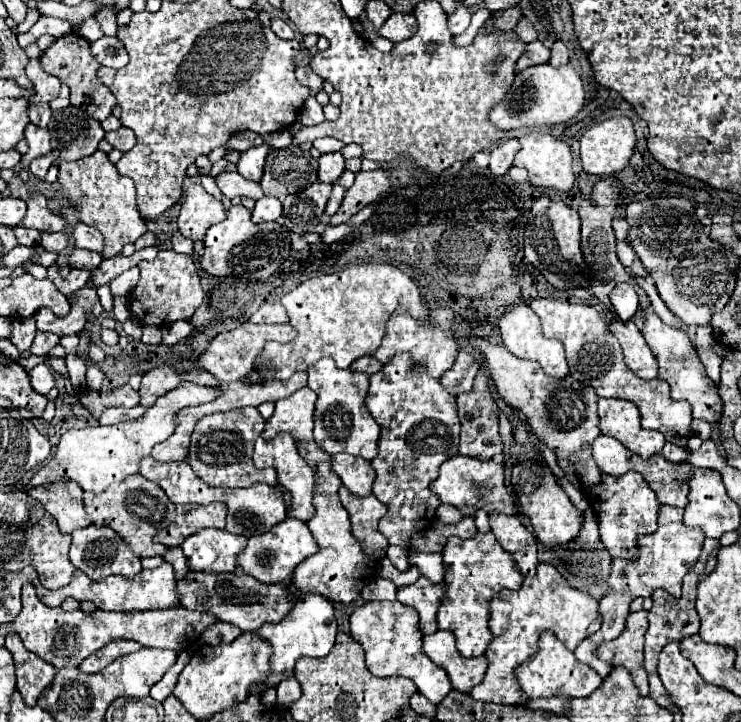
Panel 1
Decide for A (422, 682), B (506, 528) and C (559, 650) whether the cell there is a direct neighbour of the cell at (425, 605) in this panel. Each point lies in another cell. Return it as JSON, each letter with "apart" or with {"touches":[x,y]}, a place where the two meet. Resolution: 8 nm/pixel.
{"A":{"touches":[416,612]},"B":"apart","C":"apart"}

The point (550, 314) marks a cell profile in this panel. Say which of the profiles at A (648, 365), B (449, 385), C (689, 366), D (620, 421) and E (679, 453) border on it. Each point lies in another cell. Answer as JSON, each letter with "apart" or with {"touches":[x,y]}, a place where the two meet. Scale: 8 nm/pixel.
{"A":{"touches":[624,357]},"B":"apart","C":{"touches":[676,399]},"D":{"touches":[640,414]},"E":{"touches":[677,445]}}

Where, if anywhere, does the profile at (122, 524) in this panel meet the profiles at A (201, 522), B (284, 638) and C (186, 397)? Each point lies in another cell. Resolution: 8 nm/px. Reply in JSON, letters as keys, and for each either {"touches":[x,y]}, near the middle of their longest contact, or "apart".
{"A":{"touches":[163,530]},"B":"apart","C":{"touches":[110,485]}}

